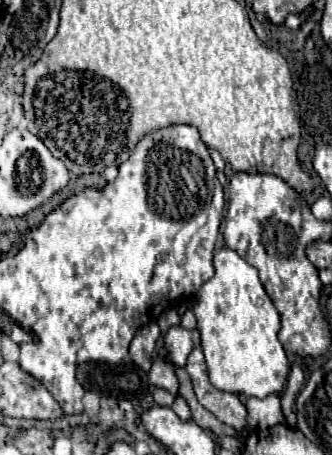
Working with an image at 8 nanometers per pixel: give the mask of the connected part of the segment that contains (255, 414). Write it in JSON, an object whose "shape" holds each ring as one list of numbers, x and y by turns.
{"shape":[[276,393,268,395,264,399,250,397,246,403,246,409,248,409,248,425,254,431,286,423,286,417,280,407,280,395,276,395]]}

